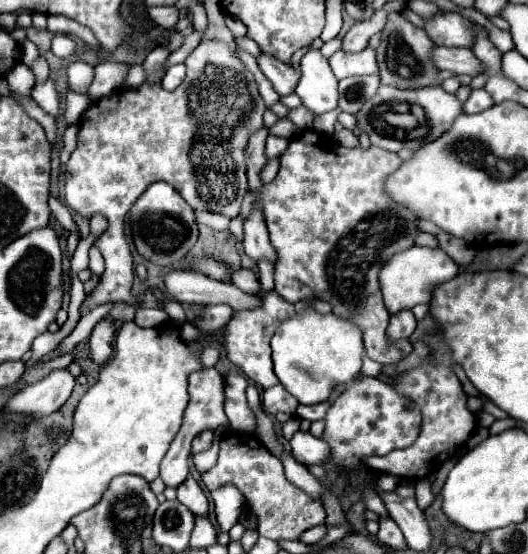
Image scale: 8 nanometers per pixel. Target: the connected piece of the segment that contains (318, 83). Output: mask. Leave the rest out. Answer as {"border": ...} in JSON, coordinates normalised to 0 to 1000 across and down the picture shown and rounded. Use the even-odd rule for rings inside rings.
{"border":[[[585,87],[570,105],[570,144],[559,166],[574,191],[597,206],[638,195],[638,141],[623,123],[623,108],[604,90]]]}

